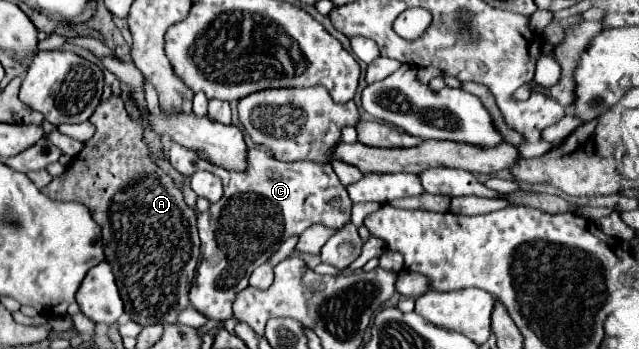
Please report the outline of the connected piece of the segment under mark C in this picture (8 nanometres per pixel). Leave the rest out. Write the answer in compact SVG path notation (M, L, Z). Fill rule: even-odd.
M168 141L168 159L186 177L196 171L210 171L224 183L220 209L208 209L208 213L198 215L202 259L190 287L192 307L212 321L232 317L234 295L248 285L252 271L264 265L288 237L300 235L310 225L324 225L336 231L350 221L352 203L332 165L310 161L282 163L262 149L252 149L250 171L234 173L214 167L214 163L200 159L194 151L174 141Z

